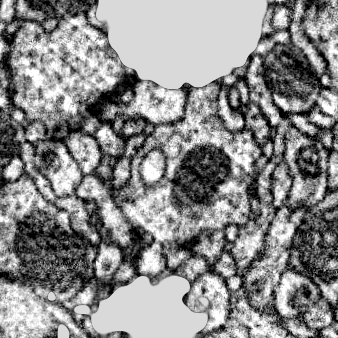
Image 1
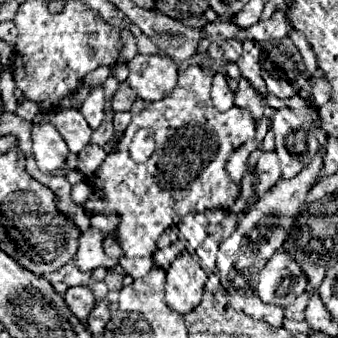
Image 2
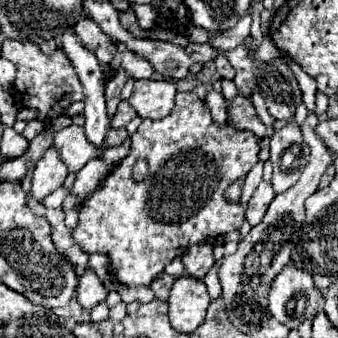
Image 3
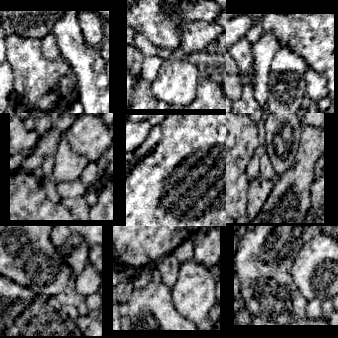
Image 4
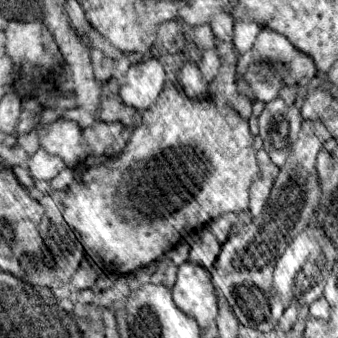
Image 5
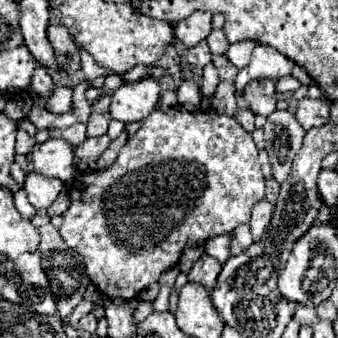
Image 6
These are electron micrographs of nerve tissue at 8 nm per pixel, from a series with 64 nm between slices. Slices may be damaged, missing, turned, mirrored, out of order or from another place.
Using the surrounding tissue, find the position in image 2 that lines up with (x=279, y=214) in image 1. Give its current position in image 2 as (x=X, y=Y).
(x=267, y=200)

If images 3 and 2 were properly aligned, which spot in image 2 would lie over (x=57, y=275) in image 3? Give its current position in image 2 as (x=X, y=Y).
(x=53, y=241)

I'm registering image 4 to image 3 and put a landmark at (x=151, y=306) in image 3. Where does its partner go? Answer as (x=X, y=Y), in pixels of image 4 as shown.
(x=156, y=287)

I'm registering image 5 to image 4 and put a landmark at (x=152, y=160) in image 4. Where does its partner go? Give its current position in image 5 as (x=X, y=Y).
(x=124, y=163)

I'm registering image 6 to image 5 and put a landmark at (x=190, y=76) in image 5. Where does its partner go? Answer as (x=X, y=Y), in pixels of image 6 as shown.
(x=190, y=93)

